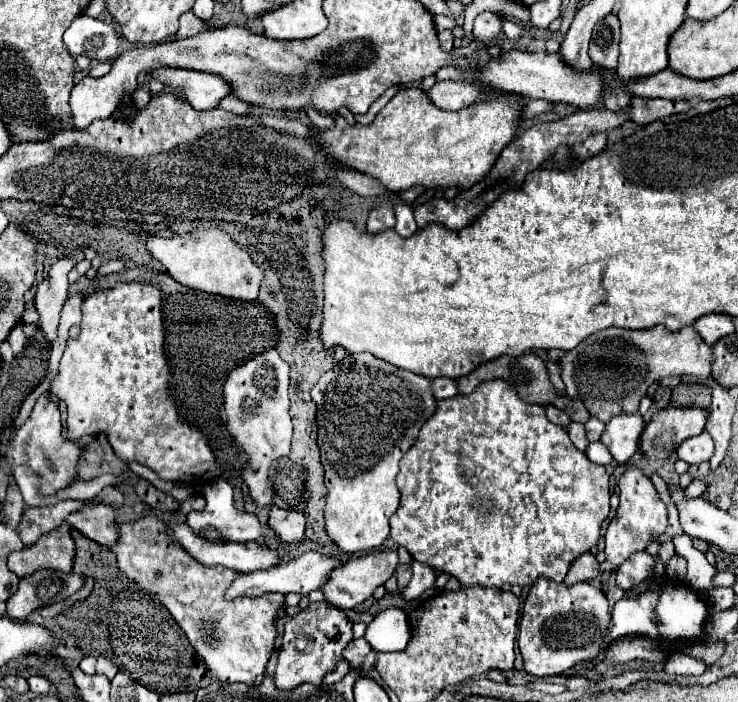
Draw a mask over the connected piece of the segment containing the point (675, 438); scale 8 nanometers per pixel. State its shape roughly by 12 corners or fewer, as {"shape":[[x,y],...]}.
{"shape":[[705,408],[657,410],[641,434],[647,458],[669,458],[703,432]]}

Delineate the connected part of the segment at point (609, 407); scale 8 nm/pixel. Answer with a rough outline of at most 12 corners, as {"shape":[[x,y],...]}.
{"shape":[[607,328],[549,350],[567,396],[601,422],[665,376],[709,378],[713,348],[677,332]]}

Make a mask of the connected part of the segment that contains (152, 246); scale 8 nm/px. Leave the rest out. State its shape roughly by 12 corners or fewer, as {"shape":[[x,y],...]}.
{"shape":[[219,228],[147,236],[187,288],[255,300],[263,270]]}

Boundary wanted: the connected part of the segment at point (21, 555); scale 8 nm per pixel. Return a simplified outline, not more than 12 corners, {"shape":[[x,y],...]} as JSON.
{"shape":[[71,524],[9,554],[19,578],[41,568],[71,572]]}

